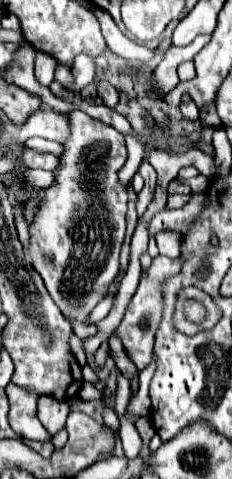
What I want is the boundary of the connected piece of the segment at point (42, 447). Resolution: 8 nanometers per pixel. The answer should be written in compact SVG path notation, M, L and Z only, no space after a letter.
M20 438L24 444L28 444L30 448L34 448L40 456L44 456L44 458L48 458L52 452L54 452L54 446L52 444L48 444L48 442L34 442L34 440L24 440L24 438Z

